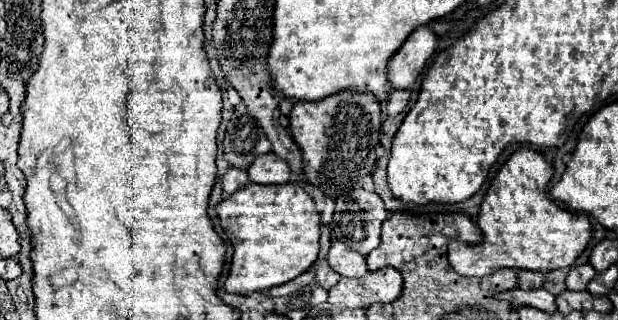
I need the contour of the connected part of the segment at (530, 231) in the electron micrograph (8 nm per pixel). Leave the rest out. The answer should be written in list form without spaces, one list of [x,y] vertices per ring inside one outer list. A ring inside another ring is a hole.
[[[520,148],[502,164],[478,212],[482,242],[468,246],[460,240],[448,244],[448,260],[462,276],[486,276],[498,268],[524,268],[548,272],[572,266],[590,242],[590,220],[582,212],[560,208],[548,198],[546,186],[554,168],[540,152]]]

